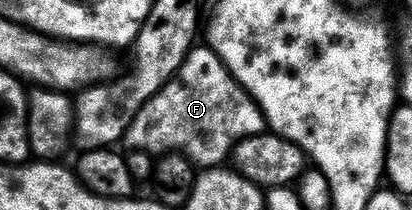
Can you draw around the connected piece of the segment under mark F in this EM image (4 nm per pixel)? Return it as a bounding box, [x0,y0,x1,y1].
[125,47,264,170]

